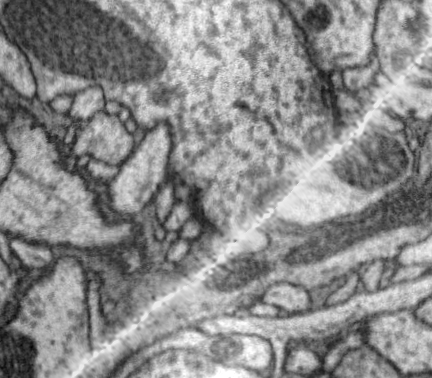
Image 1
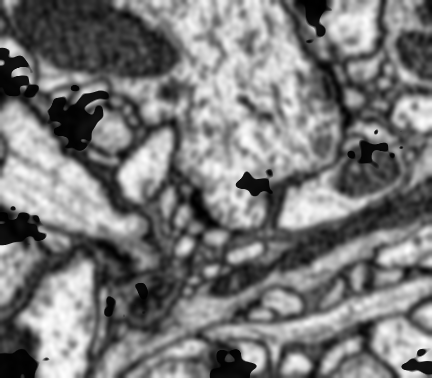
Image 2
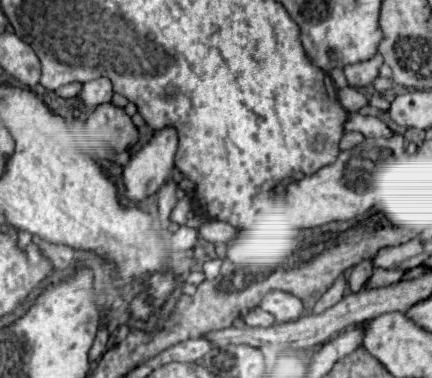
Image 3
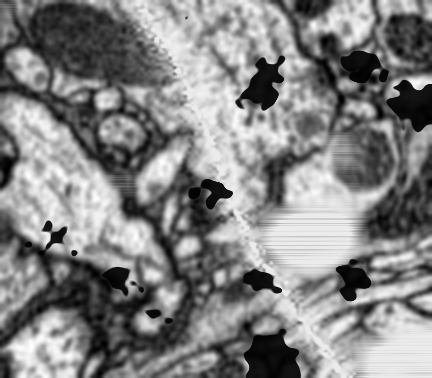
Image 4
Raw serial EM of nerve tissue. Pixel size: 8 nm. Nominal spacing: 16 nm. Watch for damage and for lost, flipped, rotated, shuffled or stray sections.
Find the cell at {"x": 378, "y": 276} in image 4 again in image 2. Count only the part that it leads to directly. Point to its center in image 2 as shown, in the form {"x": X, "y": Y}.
{"x": 381, "y": 278}

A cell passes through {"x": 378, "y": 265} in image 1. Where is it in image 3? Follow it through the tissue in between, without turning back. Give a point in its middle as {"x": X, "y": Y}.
{"x": 361, "y": 274}

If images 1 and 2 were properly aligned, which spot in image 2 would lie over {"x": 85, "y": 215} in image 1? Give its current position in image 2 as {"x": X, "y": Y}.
{"x": 95, "y": 203}

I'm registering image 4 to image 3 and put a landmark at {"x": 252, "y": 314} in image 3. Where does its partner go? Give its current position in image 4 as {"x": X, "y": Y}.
{"x": 258, "y": 323}

